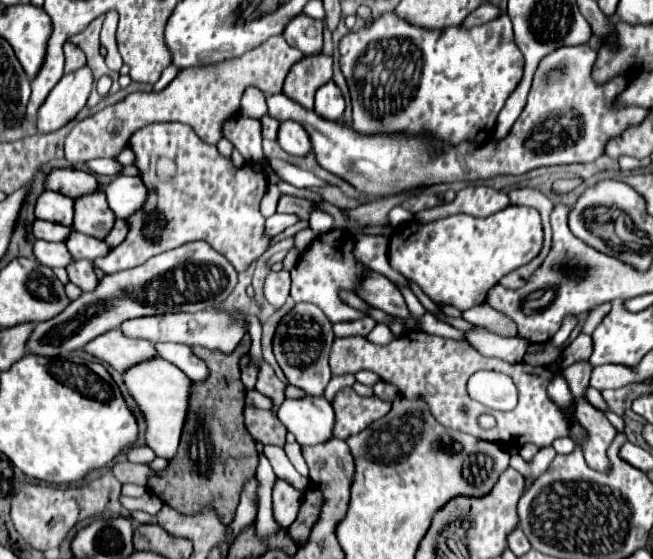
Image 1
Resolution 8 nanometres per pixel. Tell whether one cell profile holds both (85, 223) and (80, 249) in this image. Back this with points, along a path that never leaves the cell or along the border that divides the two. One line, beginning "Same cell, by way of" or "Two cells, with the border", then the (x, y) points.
Two cells, with the border (74, 231), (78, 231), (80, 234), (96, 237), (97, 239), (105, 240)

